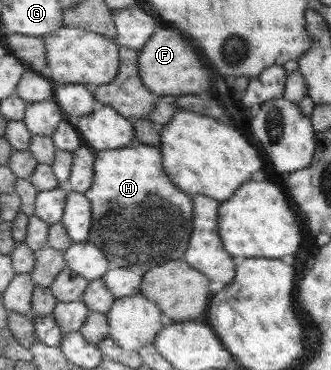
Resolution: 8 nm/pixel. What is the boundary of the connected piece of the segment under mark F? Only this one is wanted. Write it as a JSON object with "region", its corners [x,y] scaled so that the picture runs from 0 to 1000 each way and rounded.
{"region":[[[474,76],[417,138],[417,189],[444,241],[483,262],[589,257],[637,235],[637,203],[589,143],[589,124],[529,84],[486,84]]]}

